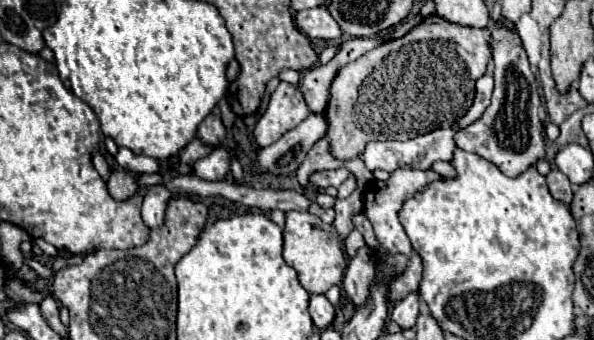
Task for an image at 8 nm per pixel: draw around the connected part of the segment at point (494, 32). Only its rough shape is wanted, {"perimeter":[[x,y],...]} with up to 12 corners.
{"perimeter":[[488,29],[492,103],[456,145],[518,177],[544,159],[542,101],[518,31]]}

